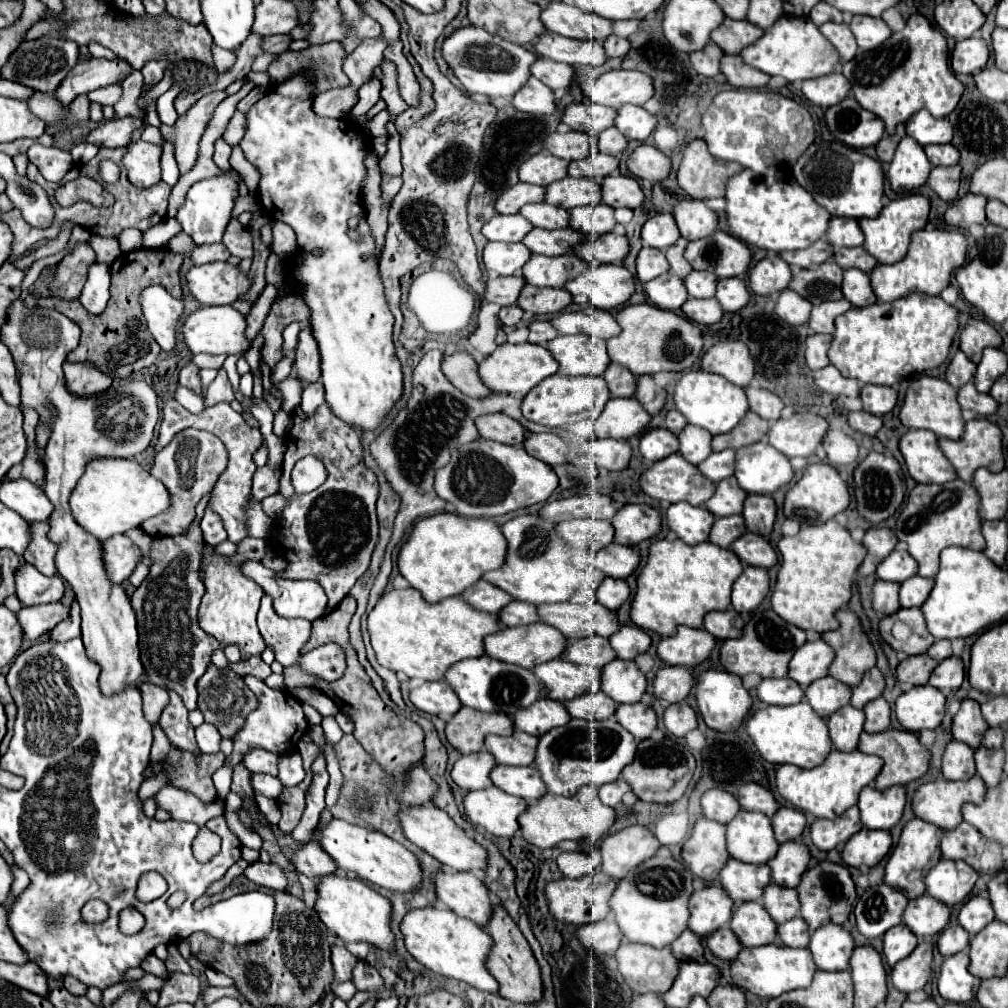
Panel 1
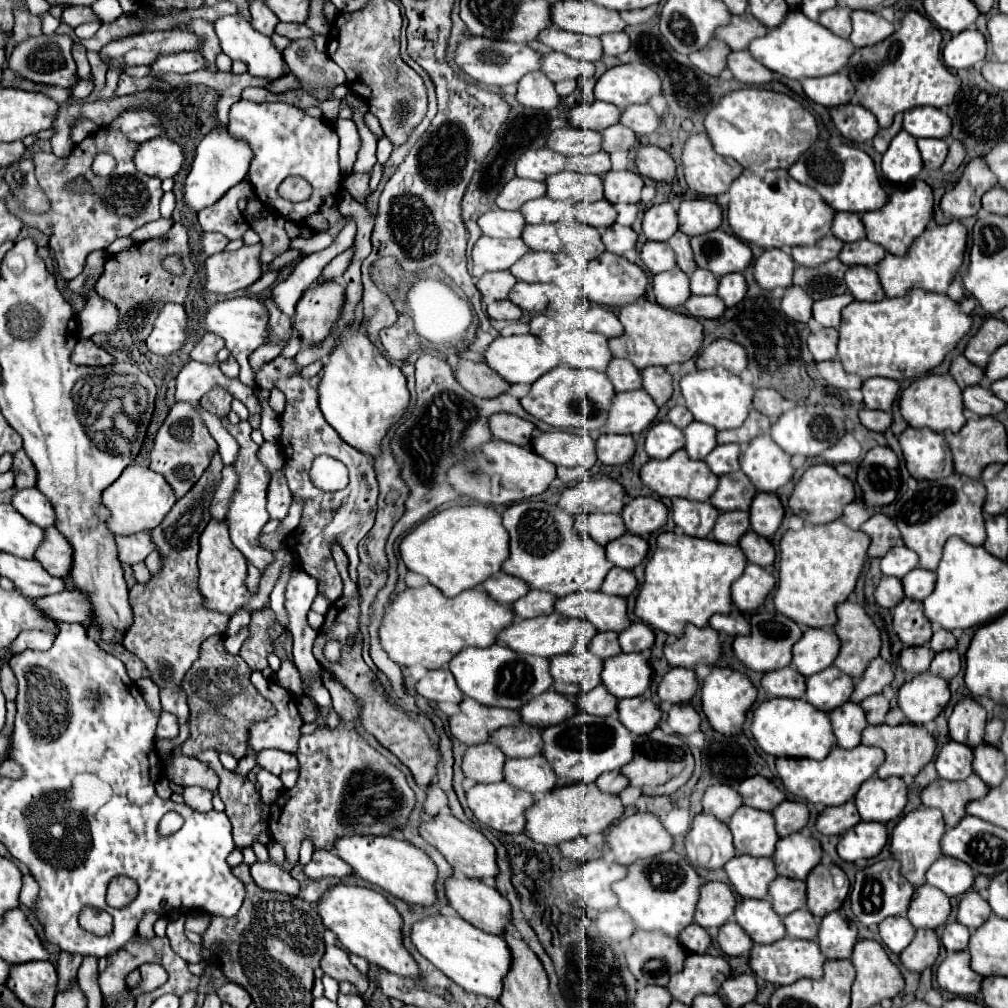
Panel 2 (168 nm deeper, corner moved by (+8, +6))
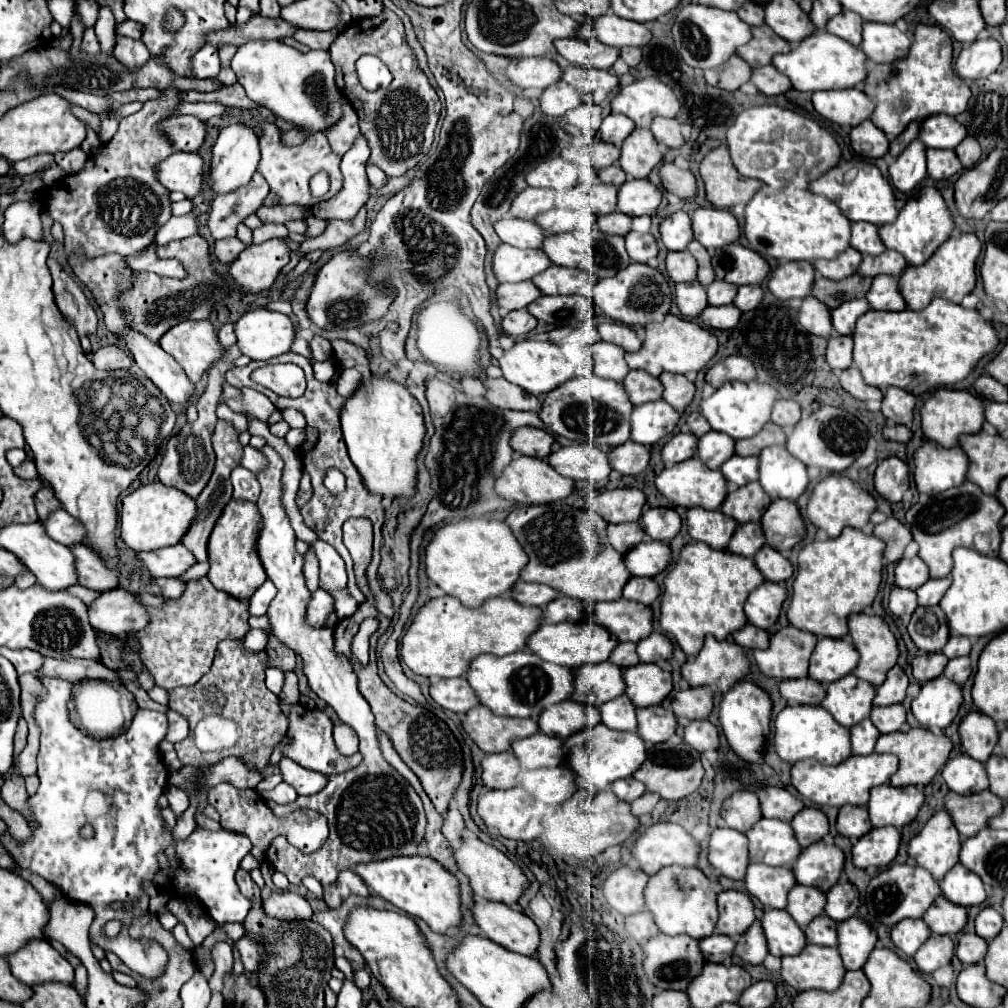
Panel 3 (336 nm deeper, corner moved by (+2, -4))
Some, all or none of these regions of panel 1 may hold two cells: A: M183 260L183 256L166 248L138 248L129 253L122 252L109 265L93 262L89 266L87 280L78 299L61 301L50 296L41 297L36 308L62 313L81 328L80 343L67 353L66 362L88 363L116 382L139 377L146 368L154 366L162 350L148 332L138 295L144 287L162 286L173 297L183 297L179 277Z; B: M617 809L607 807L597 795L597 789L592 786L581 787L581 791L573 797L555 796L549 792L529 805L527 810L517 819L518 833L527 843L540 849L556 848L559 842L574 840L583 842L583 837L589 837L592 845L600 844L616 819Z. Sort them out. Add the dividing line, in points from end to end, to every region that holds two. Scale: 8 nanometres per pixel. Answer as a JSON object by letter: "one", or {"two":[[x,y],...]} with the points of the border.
{"A":{"two":[[109,265],[109,297],[101,312],[93,314],[87,311],[78,302],[78,299]]},"B":"one"}

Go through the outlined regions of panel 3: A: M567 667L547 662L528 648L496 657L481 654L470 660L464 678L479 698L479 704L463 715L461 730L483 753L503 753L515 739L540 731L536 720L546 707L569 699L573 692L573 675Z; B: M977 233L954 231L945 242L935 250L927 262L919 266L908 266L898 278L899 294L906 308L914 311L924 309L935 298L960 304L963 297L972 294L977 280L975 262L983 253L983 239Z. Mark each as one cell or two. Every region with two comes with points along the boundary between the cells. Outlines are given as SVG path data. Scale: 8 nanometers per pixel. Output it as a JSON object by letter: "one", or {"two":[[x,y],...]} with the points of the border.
{"A":{"two":[[479,704],[484,704],[494,714],[500,716],[531,717],[535,720]]},"B":"one"}

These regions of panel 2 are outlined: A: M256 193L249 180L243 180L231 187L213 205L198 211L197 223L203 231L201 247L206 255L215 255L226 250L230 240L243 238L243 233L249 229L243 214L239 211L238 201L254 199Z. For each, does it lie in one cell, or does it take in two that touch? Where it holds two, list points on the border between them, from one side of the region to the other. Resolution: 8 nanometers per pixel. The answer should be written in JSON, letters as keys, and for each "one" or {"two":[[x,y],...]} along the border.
{"A":{"two":[[203,232],[218,231],[229,240]]}}

